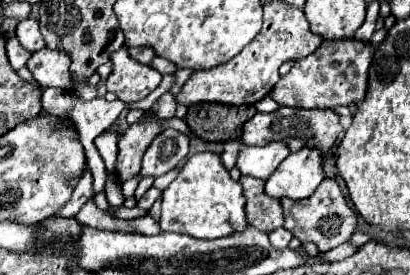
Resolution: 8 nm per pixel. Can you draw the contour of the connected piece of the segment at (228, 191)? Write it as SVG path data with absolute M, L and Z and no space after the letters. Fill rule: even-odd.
M194 154L176 180L164 190L160 228L162 232L188 234L192 238L222 238L246 230L242 184L230 178L218 154Z

